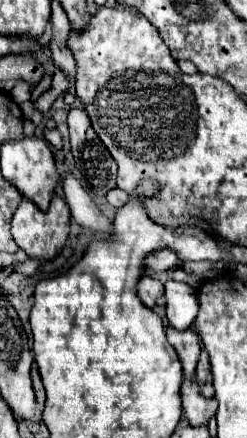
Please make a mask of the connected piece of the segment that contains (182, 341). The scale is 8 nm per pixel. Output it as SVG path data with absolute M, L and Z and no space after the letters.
M172 327L166 329L168 341L170 345L176 349L182 367L184 367L184 379L194 379L194 371L196 371L196 363L198 363L198 355L200 355L200 339L198 335L194 335L192 329L186 331L174 331Z

